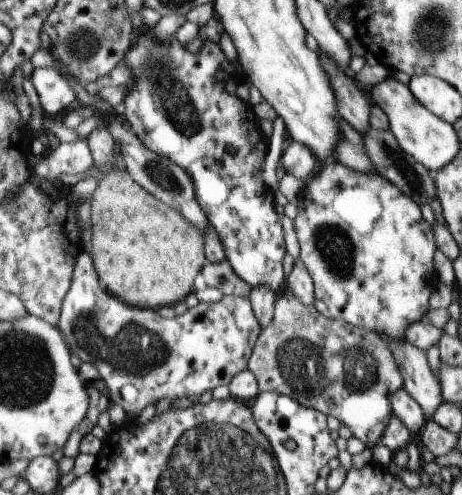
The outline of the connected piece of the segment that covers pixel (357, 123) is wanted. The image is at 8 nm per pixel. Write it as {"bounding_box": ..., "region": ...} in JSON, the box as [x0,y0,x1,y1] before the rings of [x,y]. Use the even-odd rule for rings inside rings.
{"bounding_box":[318,51,371,135],"region":[[[318,51],[323,71],[327,74],[330,86],[335,94],[339,117],[347,122],[359,135],[365,135],[370,128],[371,105],[367,98],[357,90],[353,79],[347,78],[342,70],[330,62],[326,55]]]}

